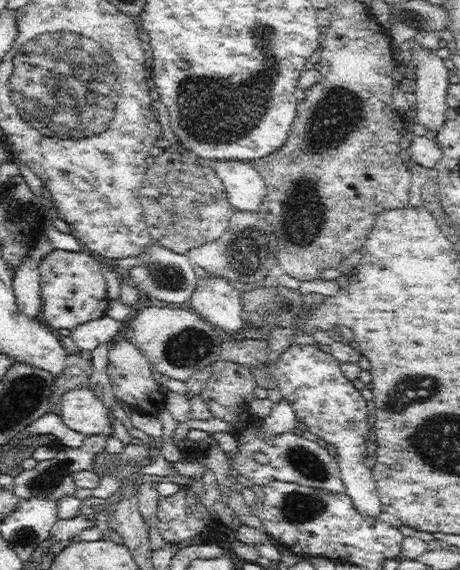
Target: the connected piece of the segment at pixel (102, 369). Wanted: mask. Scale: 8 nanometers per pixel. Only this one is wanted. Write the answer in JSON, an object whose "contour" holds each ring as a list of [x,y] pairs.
{"contour":[[[125,327],[120,331],[119,335],[116,335],[112,340],[101,343],[91,351],[93,359],[91,361],[91,374],[87,381],[87,386],[94,392],[94,395],[106,408],[108,408],[108,416],[110,416],[110,423],[114,419],[112,407],[116,405],[117,397],[113,391],[113,387],[109,381],[107,373],[107,363],[109,359],[110,346],[114,345],[114,342],[118,339],[128,339],[130,334],[126,331]]]}

